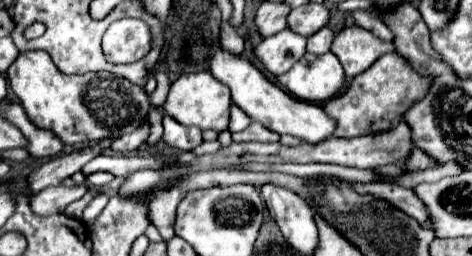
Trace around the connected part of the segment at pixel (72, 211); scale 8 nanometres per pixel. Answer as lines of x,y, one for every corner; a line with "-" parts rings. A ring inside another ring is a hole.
90,187
90,189
88,189
88,193
86,193
80,201
76,201
76,203
68,205
64,213
66,213
68,217
72,217
72,219
82,219
82,211
84,211
84,207
86,207
86,205
96,197
96,195
100,195
100,191
96,191
96,189
92,189
92,187

